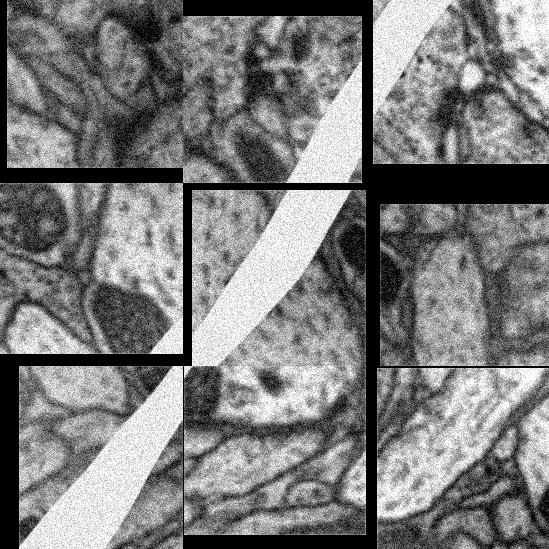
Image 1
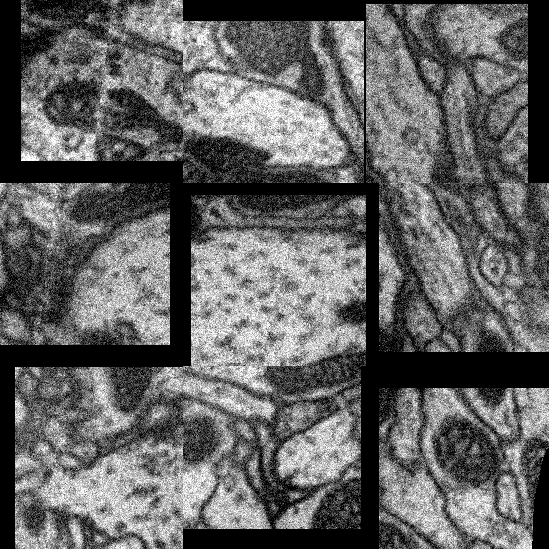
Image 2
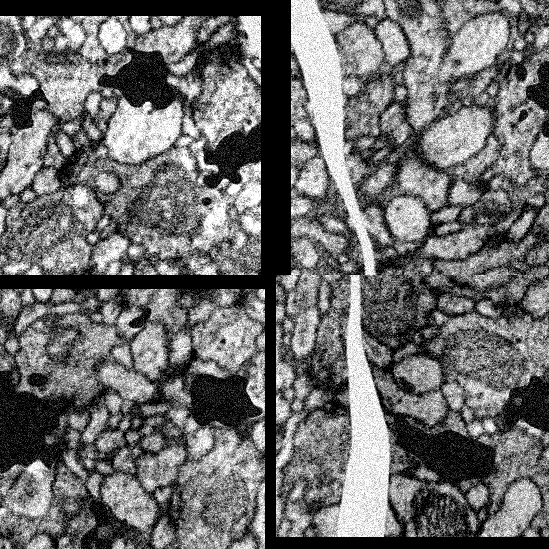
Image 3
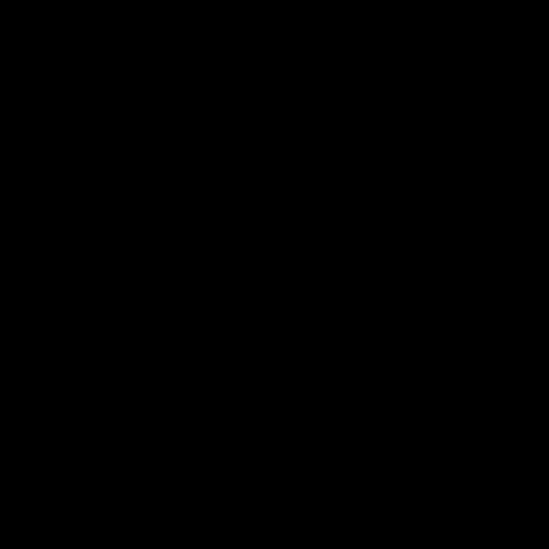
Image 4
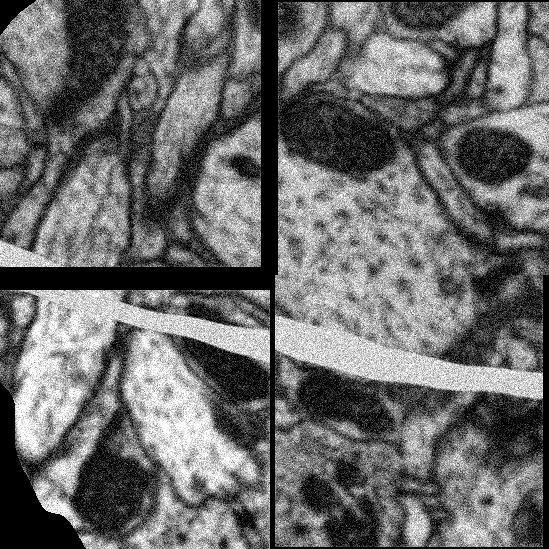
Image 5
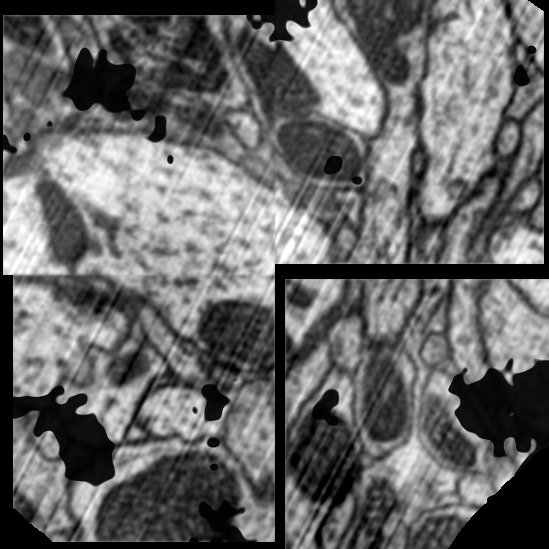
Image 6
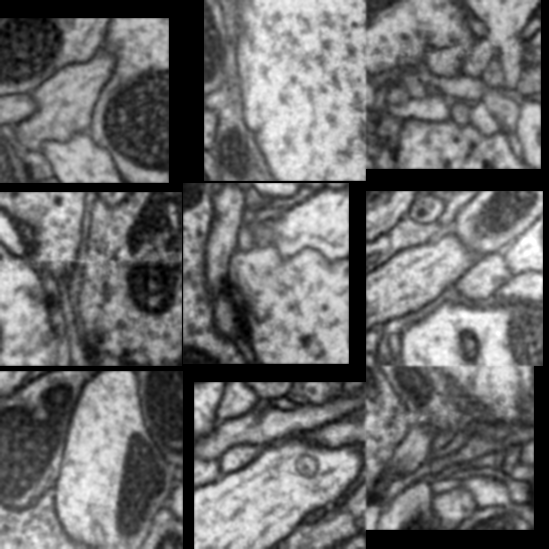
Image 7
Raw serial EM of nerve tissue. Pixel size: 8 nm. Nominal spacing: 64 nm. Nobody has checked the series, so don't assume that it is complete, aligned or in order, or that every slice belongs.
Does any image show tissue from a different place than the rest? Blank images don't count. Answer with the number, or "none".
3

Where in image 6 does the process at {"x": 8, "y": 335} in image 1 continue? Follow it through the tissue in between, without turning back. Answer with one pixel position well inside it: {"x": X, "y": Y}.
{"x": 185, "y": 411}

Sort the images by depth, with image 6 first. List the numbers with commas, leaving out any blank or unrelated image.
6, 7, 2, 5, 1

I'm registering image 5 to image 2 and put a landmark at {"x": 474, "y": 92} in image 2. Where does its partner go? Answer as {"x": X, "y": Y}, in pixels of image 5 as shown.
{"x": 1, "y": 228}

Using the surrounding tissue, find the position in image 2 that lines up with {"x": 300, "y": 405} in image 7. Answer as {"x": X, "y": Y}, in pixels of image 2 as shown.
{"x": 471, "y": 137}

